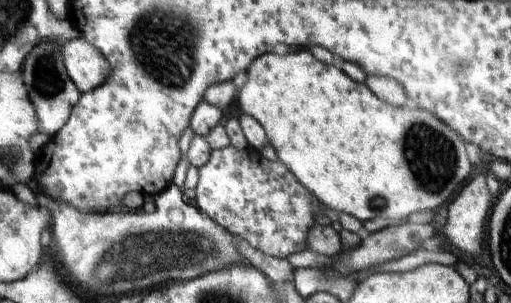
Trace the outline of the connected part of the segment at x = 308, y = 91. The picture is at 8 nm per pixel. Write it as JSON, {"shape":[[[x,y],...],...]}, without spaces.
{"shape":[[[308,51],[292,52],[276,56],[275,53],[268,53],[255,58],[246,71],[248,80],[242,88],[239,88],[237,99],[238,106],[244,114],[256,118],[262,125],[266,136],[276,151],[276,156],[284,164],[288,166],[288,170],[294,174],[294,178],[312,194],[316,196],[324,206],[335,214],[339,212],[346,212],[350,216],[365,223],[366,221],[374,219],[391,219],[395,222],[406,222],[410,214],[420,212],[420,210],[434,210],[440,204],[450,202],[452,197],[459,191],[462,185],[466,182],[466,178],[472,172],[472,162],[468,159],[468,152],[466,152],[466,141],[462,140],[450,126],[446,126],[442,120],[438,120],[436,114],[430,114],[422,108],[414,106],[397,107],[382,102],[374,92],[370,92],[370,88],[364,83],[358,83],[348,77],[342,69],[336,66],[328,66],[316,60]]]}

